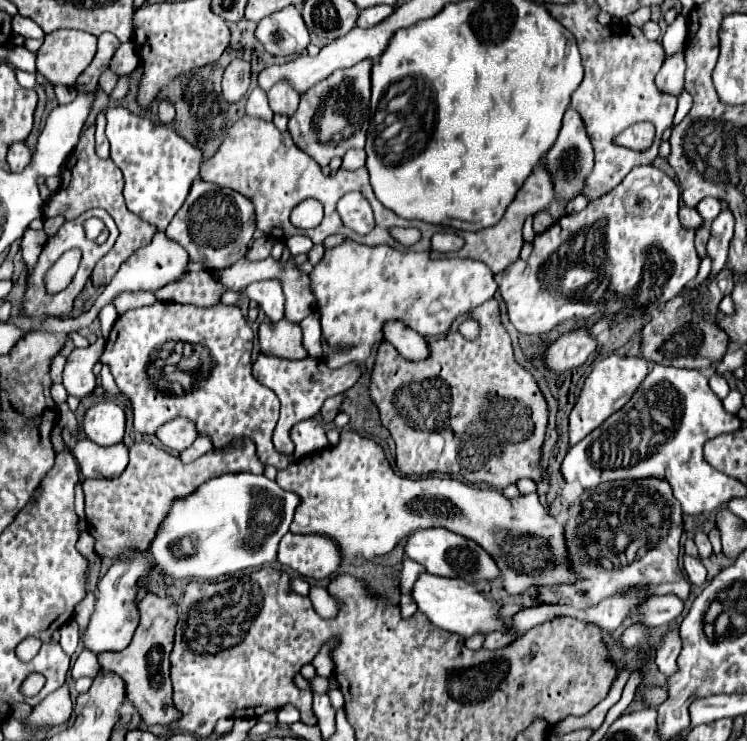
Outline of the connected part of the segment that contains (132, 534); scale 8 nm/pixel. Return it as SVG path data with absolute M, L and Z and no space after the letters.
M239 440L221 450L211 450L191 464L183 464L177 456L155 448L149 442L137 442L129 448L129 466L119 478L113 480L85 480L85 516L87 530L95 538L97 556L111 560L123 558L133 550L147 550L155 538L157 524L163 520L167 506L181 496L191 494L205 480L227 472L253 472L263 474L263 464L255 454L251 440Z

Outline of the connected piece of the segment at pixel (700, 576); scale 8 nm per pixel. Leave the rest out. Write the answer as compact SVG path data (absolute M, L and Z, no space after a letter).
M685 556L685 572L687 572L687 578L693 586L707 584L707 570L699 558Z

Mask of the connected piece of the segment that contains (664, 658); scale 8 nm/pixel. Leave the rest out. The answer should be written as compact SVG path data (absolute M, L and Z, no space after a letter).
M671 628L665 638L657 644L657 658L655 664L657 668L669 678L673 674L677 674L677 656L681 652L681 638L679 638L679 630Z

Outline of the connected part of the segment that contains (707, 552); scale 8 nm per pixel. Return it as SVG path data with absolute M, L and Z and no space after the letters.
M695 534L695 544L697 544L697 550L699 550L699 558L705 560L711 556L711 542L707 538L707 534Z

